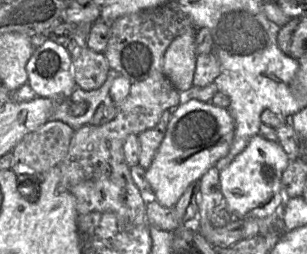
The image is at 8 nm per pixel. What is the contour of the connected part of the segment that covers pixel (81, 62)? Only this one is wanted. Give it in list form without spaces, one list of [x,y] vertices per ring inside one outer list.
[[[87,47],[74,50],[72,56],[72,74],[77,87],[95,90],[106,81],[111,70],[105,55]]]

